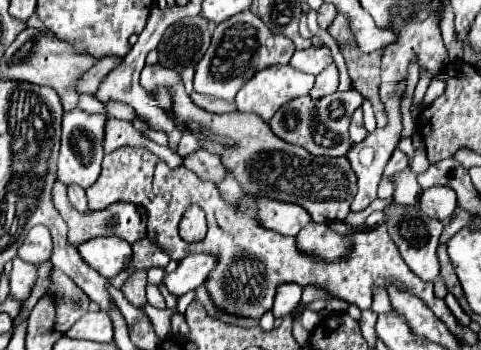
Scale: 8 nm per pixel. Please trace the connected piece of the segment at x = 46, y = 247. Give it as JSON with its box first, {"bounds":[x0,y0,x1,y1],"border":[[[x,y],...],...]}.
{"bounds":[18,226,52,264],"border":[[[34,226],[24,244],[18,248],[18,256],[30,264],[40,264],[52,256],[52,238],[46,226]]]}

